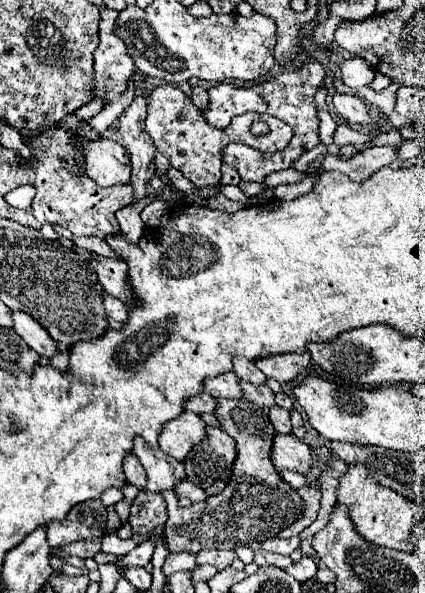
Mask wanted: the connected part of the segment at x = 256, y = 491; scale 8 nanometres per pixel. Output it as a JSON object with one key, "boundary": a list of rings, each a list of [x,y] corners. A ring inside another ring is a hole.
{"boundary":[[[218,399],[214,415],[220,427],[236,441],[238,457],[234,461],[234,473],[228,485],[214,497],[190,507],[180,507],[176,493],[162,493],[168,505],[168,521],[164,535],[168,551],[190,551],[200,549],[236,549],[264,543],[268,537],[276,537],[284,527],[290,527],[304,513],[304,501],[296,489],[292,489],[276,467],[272,467],[270,447],[274,439],[274,427],[268,413],[262,407],[254,407],[248,399]]]}

